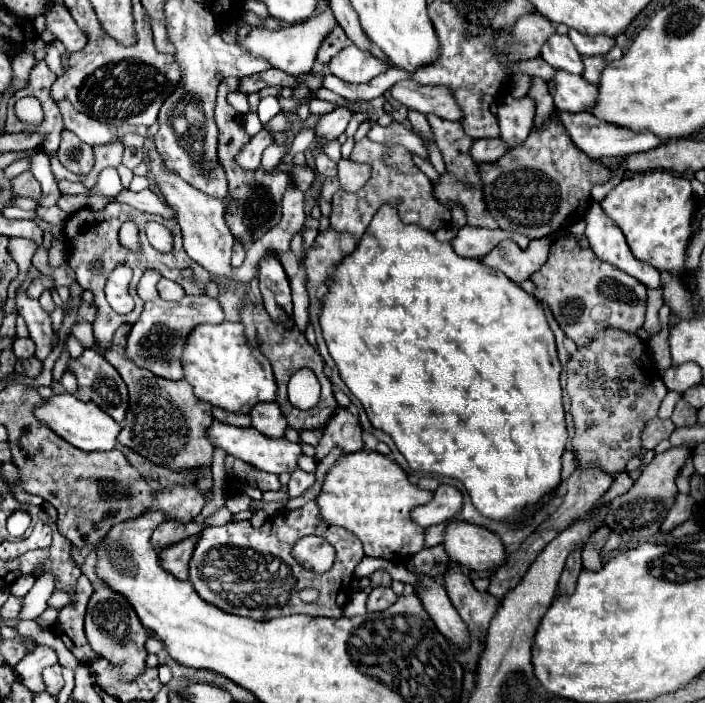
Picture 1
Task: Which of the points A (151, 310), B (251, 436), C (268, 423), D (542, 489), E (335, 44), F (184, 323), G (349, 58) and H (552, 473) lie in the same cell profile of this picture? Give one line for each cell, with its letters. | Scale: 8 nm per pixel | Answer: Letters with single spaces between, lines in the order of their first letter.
A F
B
C
D H
E
G

